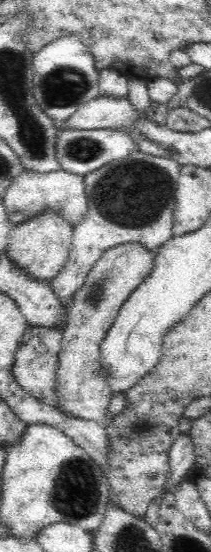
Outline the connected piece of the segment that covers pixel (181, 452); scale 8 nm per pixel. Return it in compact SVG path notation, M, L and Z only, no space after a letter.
M180 432L169 451L170 474L167 490L174 492L175 485L184 478L195 462L194 444L190 434Z

